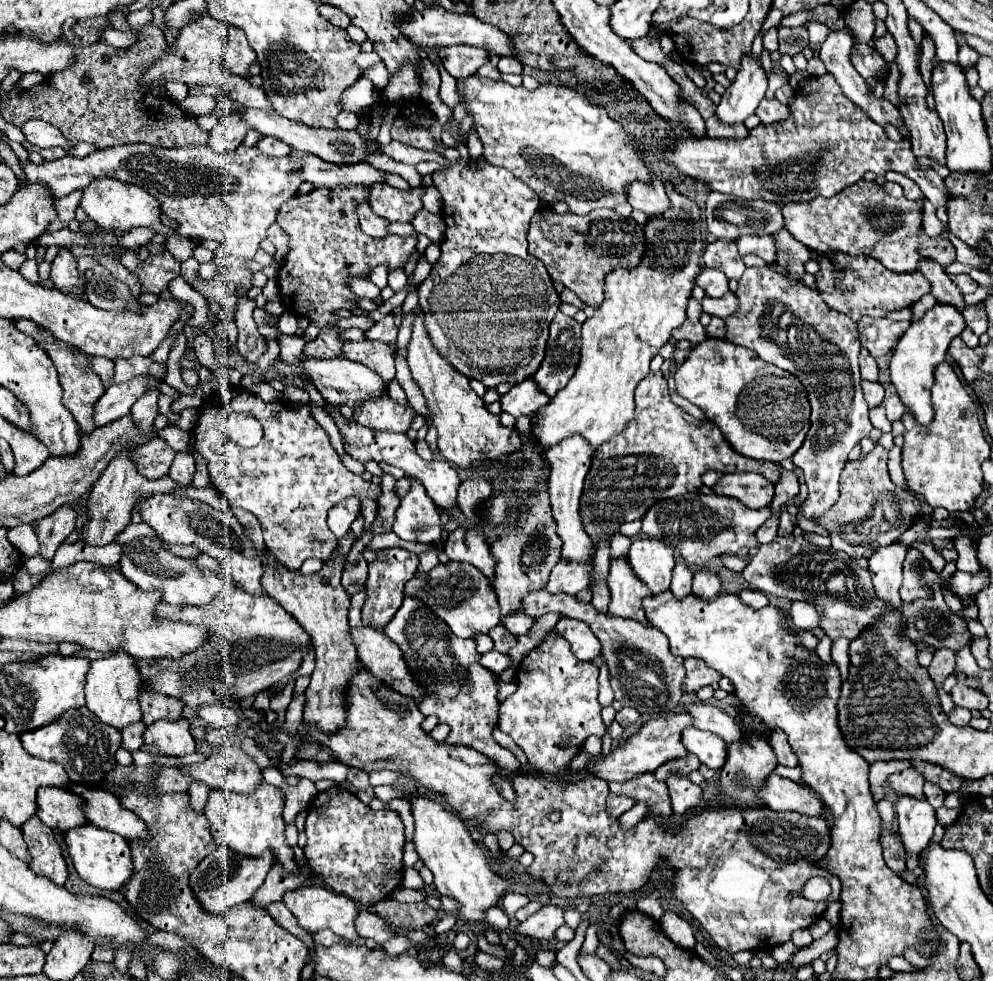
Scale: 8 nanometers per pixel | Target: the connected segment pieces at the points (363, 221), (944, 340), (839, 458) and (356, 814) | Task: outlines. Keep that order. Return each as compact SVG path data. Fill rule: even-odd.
M366 203L366 205L358 205L356 215L358 215L360 227L362 227L362 231L364 231L366 235L370 235L370 237L378 237L378 239L388 235L388 231L386 231L388 221L386 221L384 217L378 217L378 215L370 209L368 203Z
M936 303L930 311L924 313L922 319L912 321L910 329L902 335L902 339L896 345L896 351L890 361L890 377L898 397L920 423L930 423L934 417L932 403L930 403L930 389L934 385L934 367L944 361L950 341L956 335L960 335L964 329L966 329L966 323L958 309Z
M770 267L746 269L738 281L736 297L738 313L724 319L724 339L748 347L766 363L790 371L808 391L812 427L792 461L802 469L808 487L808 499L800 505L798 515L816 521L840 497L838 479L850 449L872 431L868 405L860 387L858 353L862 345L856 321L830 309L818 291L782 277Z
M332 787L316 795L308 813L306 835L310 845L304 847L304 855L330 889L372 907L400 887L404 873L404 825L394 811L372 811L354 793Z

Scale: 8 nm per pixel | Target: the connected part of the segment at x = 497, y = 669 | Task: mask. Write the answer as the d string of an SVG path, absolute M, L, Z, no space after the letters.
M488 651L480 659L482 659L482 665L486 665L486 669L490 669L496 675L500 675L502 671L506 671L512 665L510 657L504 653L498 653L498 651Z

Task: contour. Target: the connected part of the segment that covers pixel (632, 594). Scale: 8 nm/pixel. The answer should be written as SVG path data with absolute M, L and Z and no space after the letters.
M626 555L610 559L608 587L612 593L612 601L610 601L610 609L608 609L610 615L628 617L628 619L642 621L644 625L648 625L648 621L644 617L642 599L650 597L652 593L650 593L650 589L646 589L646 585L642 585L642 581L638 581L638 577L634 577L634 571L630 569Z

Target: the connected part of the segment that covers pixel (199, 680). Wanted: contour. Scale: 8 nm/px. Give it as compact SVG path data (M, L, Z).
M236 585L218 593L214 603L202 607L176 607L162 603L158 605L156 615L170 617L174 621L200 623L210 629L210 641L206 647L178 661L138 661L142 681L146 681L150 689L182 699L184 705L190 707L218 703L226 693L234 693L238 697L258 695L282 677L292 675L302 665L302 657L310 651L310 633L306 633L302 625L282 609L282 605L268 595L250 595Z

